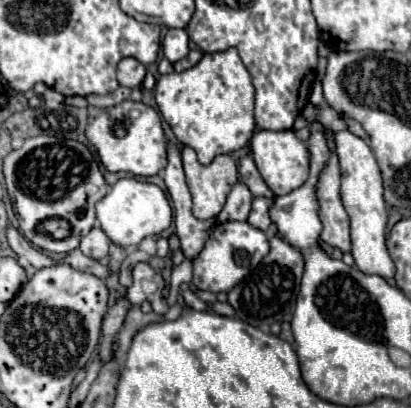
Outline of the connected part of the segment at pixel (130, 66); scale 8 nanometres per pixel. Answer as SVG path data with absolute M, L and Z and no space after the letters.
M122 58L118 64L118 82L124 88L138 88L144 80L146 68L134 58Z

